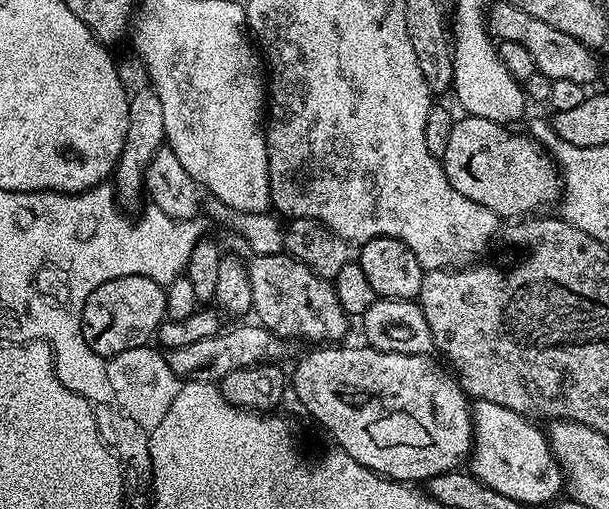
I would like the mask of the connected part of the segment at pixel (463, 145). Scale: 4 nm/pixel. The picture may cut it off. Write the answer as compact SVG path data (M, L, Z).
M464 114L456 118L453 133L449 133L448 145L441 156L449 185L453 185L461 197L469 197L469 201L485 205L485 209L500 217L527 217L538 212L535 211L538 207L558 204L561 199L561 176L546 147L530 134L510 135L507 131L510 130L504 124L485 121L485 117Z

